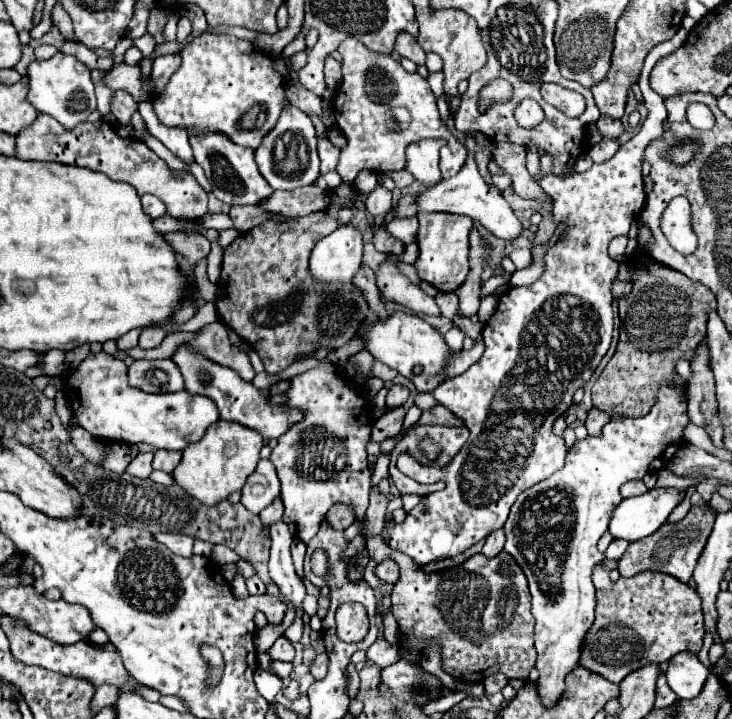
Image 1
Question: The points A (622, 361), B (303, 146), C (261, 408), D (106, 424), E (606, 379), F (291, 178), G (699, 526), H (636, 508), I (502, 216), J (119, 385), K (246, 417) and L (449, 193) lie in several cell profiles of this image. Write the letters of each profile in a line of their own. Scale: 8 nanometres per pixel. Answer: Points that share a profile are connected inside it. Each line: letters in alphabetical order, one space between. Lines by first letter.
A E
B F
C K
D J
G
H
I L

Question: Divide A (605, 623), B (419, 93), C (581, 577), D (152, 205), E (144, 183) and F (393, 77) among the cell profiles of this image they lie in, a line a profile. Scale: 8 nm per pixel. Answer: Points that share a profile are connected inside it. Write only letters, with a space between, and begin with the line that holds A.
A
B F
C
D
E

